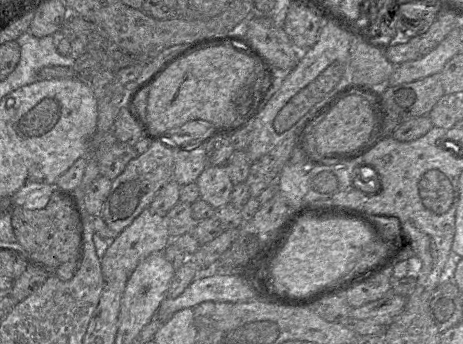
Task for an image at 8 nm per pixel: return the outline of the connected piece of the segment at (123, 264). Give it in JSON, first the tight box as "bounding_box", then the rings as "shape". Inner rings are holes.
{"bounding_box":[101,209,171,283],"shape":[[[145,209],[135,220],[113,240],[101,259],[101,268],[105,283],[127,282],[138,264],[154,253],[162,253],[170,244],[171,237],[166,227],[165,216],[157,215]]]}

